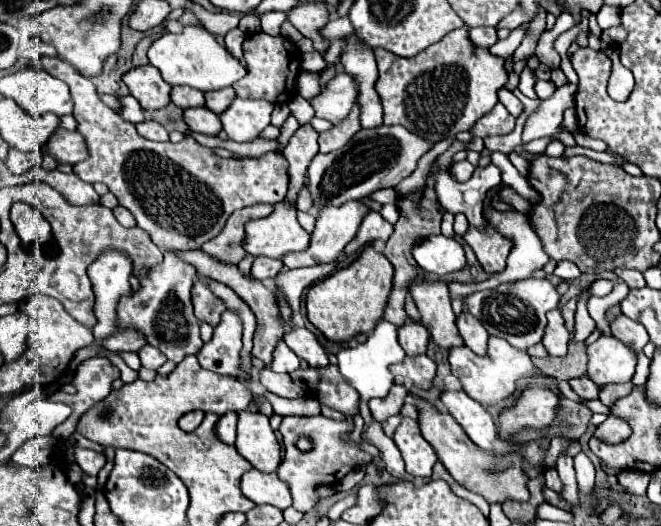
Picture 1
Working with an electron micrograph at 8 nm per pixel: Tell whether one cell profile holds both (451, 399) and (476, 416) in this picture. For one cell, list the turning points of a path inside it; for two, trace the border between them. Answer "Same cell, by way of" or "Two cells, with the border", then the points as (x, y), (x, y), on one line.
Same cell, by way of (465, 411)

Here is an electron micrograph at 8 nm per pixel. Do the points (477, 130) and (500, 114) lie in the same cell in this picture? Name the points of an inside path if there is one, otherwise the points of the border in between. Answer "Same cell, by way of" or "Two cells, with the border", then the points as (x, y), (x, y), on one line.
Same cell, by way of (480, 130)

